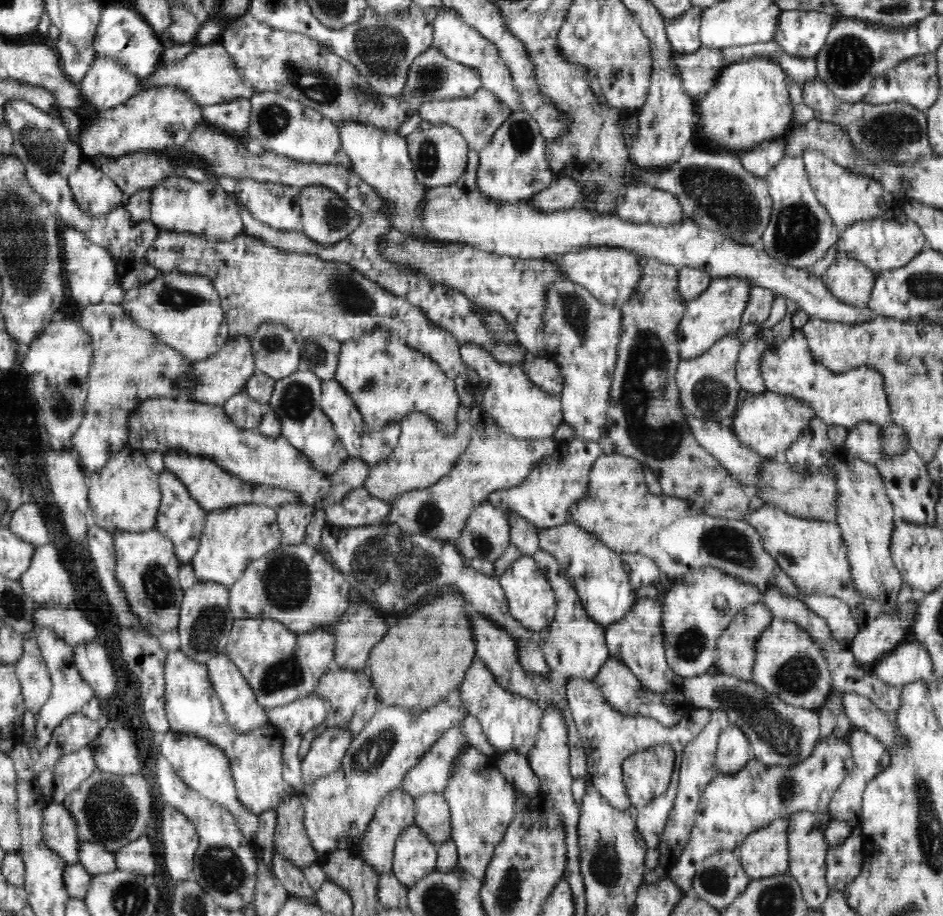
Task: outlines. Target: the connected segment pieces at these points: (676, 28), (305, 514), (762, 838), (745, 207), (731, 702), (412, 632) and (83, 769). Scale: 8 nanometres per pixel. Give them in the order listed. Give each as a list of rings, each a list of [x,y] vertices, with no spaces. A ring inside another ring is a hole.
[[[692,7],[666,27],[674,54],[692,55],[703,47],[699,29],[703,10]]]
[[[282,503],[276,508],[277,524],[281,531],[281,544],[303,542],[306,527],[311,522],[315,510],[306,503]]]
[[[775,818],[768,826],[750,833],[737,853],[750,880],[788,874],[789,821]]]
[[[690,141],[682,148],[682,156],[674,164],[657,168],[657,166],[639,166],[631,156],[631,147],[628,147],[627,150],[628,162],[626,165],[629,164],[629,168],[626,169],[624,166],[621,190],[627,188],[628,185],[650,185],[652,188],[671,192],[680,201],[683,214],[700,227],[720,233],[722,238],[730,238],[730,240],[736,241],[736,244],[760,246],[760,239],[771,217],[773,200],[765,177],[754,176],[748,172],[740,163],[738,155],[724,151],[701,150],[697,148],[694,141]]]
[[[718,673],[683,678],[681,693],[691,707],[706,708],[726,714],[726,726],[738,726],[748,739],[750,754],[765,766],[779,764],[790,766],[806,760],[812,754],[821,736],[816,710],[796,707],[780,700],[779,696],[767,694],[766,689],[753,680],[740,680],[736,676]]]
[[[452,589],[386,630],[372,649],[366,666],[380,704],[397,704],[412,712],[422,712],[459,688],[477,651],[467,604]]]
[[[91,746],[63,756],[55,766],[52,800],[64,804],[66,797],[96,770]]]

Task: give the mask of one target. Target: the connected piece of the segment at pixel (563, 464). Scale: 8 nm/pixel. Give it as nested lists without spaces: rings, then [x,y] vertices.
[[[576,437],[571,443],[558,442],[557,446],[558,450],[549,461],[543,461],[535,466],[524,484],[510,490],[498,490],[489,496],[489,501],[496,508],[504,512],[514,509],[514,512],[532,523],[538,532],[562,524],[574,524],[571,506],[582,500],[588,500],[592,466],[604,454],[599,443],[583,437]]]

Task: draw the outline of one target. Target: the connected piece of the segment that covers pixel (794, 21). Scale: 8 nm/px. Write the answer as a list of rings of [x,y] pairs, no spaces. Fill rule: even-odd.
[[[782,11],[773,41],[790,56],[815,58],[837,19],[820,12]]]

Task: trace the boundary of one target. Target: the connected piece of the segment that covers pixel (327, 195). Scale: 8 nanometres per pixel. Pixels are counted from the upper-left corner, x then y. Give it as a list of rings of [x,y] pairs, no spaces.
[[[308,185],[300,190],[299,203],[301,204],[300,229],[305,235],[320,244],[334,244],[344,240],[358,228],[362,222],[362,214],[353,210],[351,206],[330,187],[324,185]]]

